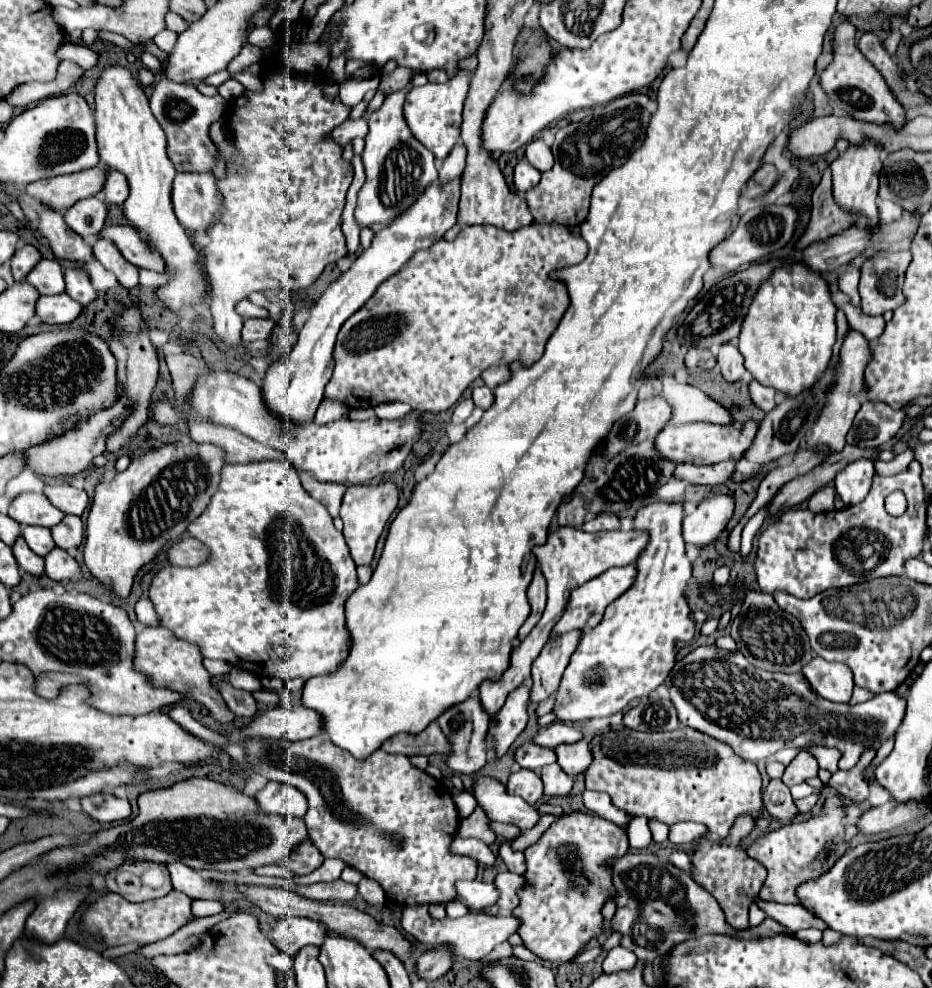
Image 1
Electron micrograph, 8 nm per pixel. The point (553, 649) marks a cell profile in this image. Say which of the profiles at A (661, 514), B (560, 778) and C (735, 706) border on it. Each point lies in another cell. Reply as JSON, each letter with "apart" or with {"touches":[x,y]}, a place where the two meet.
{"A":{"touches":[568,661]},"B":"apart","C":"apart"}

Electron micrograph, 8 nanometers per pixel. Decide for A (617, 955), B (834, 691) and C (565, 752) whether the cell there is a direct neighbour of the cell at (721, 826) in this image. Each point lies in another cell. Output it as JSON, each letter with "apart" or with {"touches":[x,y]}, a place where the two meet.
{"A":"apart","B":"apart","C":{"touches":[592,756]}}

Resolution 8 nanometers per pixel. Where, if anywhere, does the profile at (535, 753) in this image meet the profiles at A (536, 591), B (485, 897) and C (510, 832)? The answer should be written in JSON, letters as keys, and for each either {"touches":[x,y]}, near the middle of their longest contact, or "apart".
{"A":"apart","B":"apart","C":"apart"}

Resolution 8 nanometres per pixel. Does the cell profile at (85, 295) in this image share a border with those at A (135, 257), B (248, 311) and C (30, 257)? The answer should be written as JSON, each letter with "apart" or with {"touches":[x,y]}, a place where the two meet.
{"A":"apart","B":"apart","C":"apart"}

